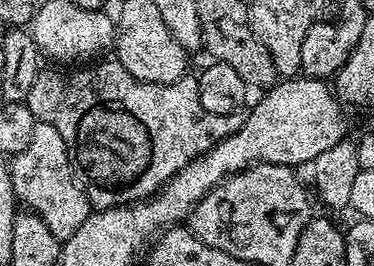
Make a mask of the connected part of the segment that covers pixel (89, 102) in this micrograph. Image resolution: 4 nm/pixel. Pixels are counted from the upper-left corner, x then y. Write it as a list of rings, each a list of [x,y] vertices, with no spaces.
[[[109,59],[101,63],[97,69],[76,69],[80,67],[72,67],[69,73],[63,73],[63,68],[52,67],[56,69],[41,68],[37,77],[34,79],[33,86],[26,98],[26,104],[37,121],[45,121],[54,127],[58,127],[58,135],[62,135],[62,139],[68,148],[68,155],[72,159],[75,172],[78,174],[78,180],[84,187],[84,194],[88,196],[89,206],[93,210],[113,209],[119,205],[131,205],[134,201],[143,201],[146,197],[151,197],[153,193],[158,192],[169,181],[175,173],[182,171],[182,167],[189,165],[195,157],[203,157],[205,153],[209,153],[218,142],[222,139],[232,136],[234,131],[238,131],[238,127],[242,127],[246,113],[244,109],[235,109],[230,115],[214,115],[210,111],[206,111],[206,107],[202,107],[202,99],[198,99],[198,87],[196,86],[196,77],[185,75],[179,77],[174,83],[146,83],[134,79],[134,75],[130,75],[130,71],[126,71],[126,67],[122,67],[120,62],[115,59]]]

